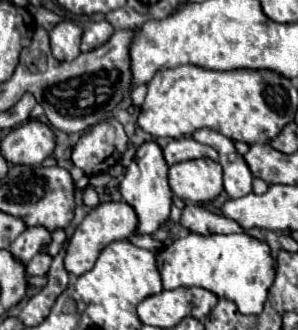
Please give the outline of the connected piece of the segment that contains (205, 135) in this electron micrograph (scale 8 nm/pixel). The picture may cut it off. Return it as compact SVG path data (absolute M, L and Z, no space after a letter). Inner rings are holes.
M201 128L193 134L193 138L201 144L207 144L219 152L219 164L223 166L223 186L229 198L241 198L251 192L253 174L245 162L245 158L237 152L235 142L215 130Z

